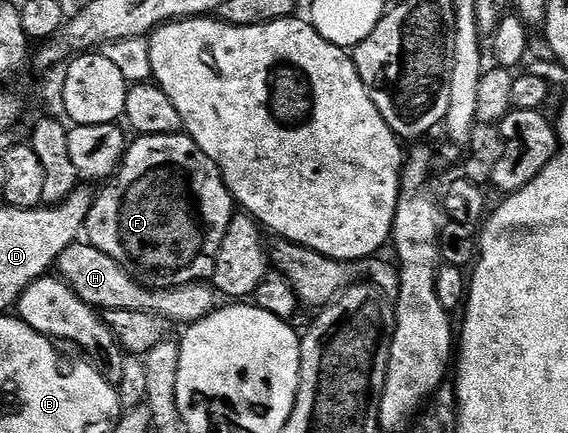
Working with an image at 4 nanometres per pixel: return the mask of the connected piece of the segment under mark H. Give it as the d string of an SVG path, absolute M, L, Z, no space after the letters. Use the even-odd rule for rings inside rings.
M88 241L74 243L60 253L56 264L57 274L89 307L105 313L114 310L138 310L144 313L162 315L171 324L189 325L199 323L213 313L220 303L220 296L209 282L189 283L171 287L169 291L156 291L137 283L120 264L112 261L108 253L100 253Z

